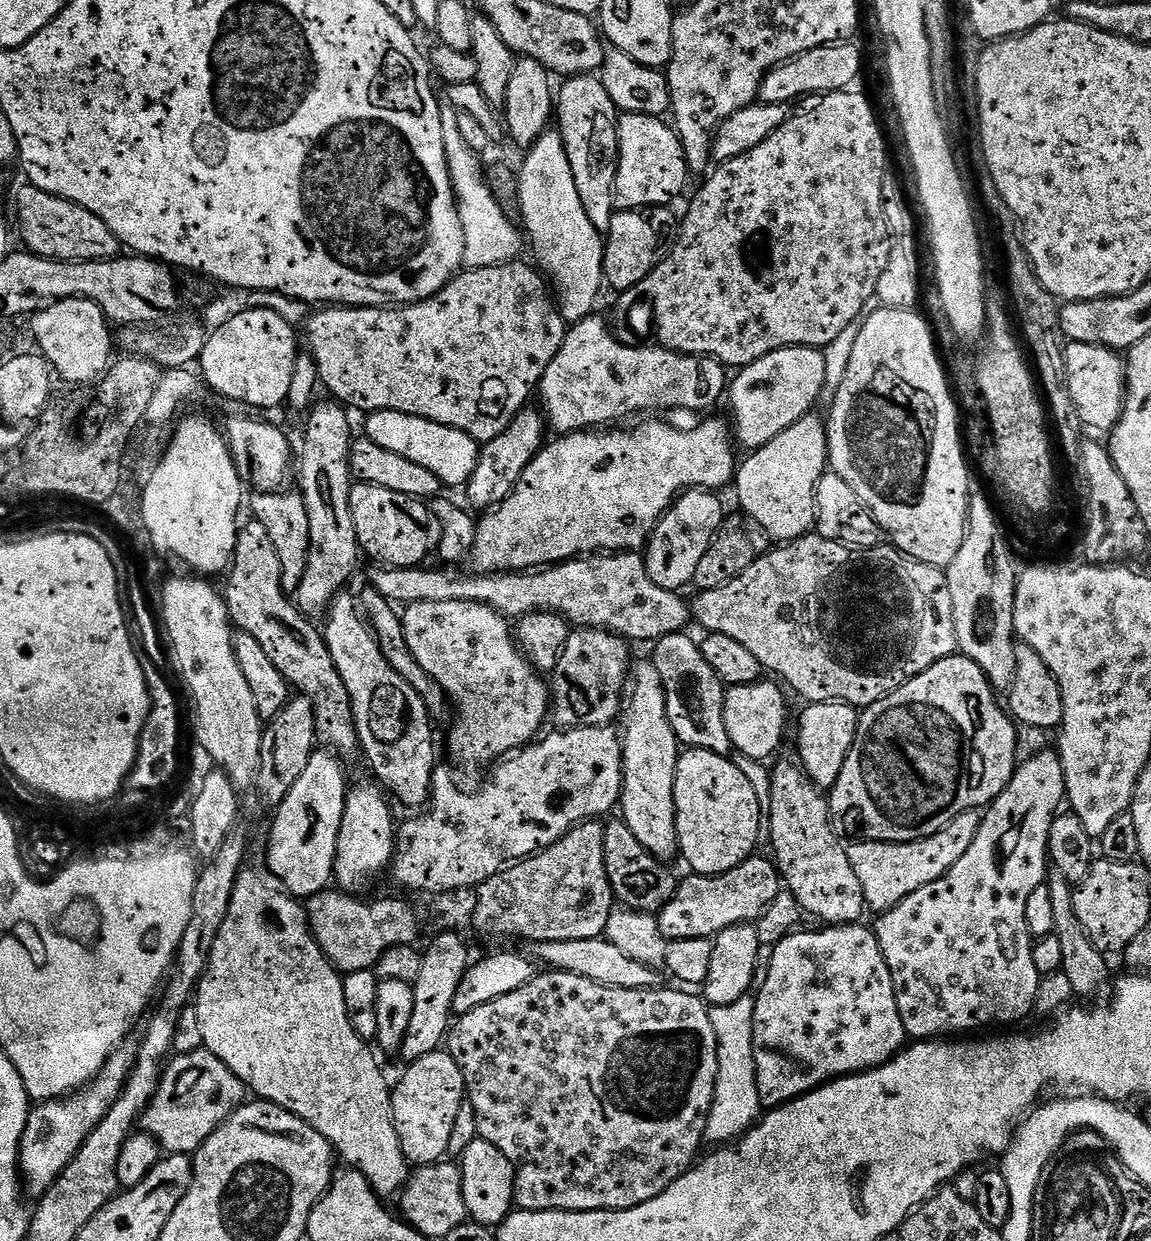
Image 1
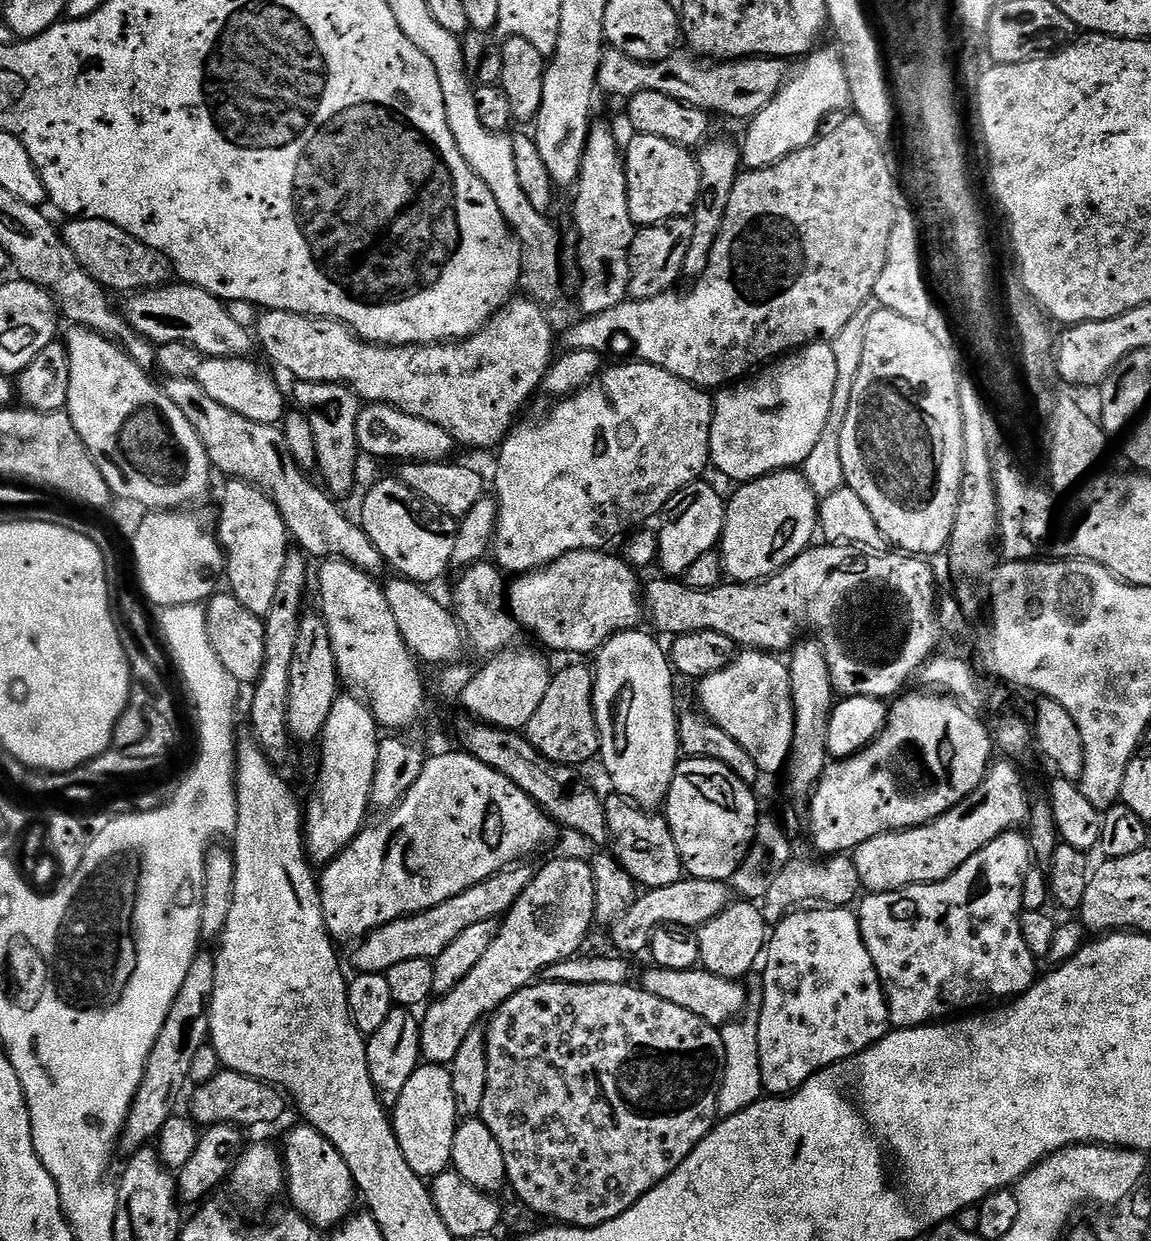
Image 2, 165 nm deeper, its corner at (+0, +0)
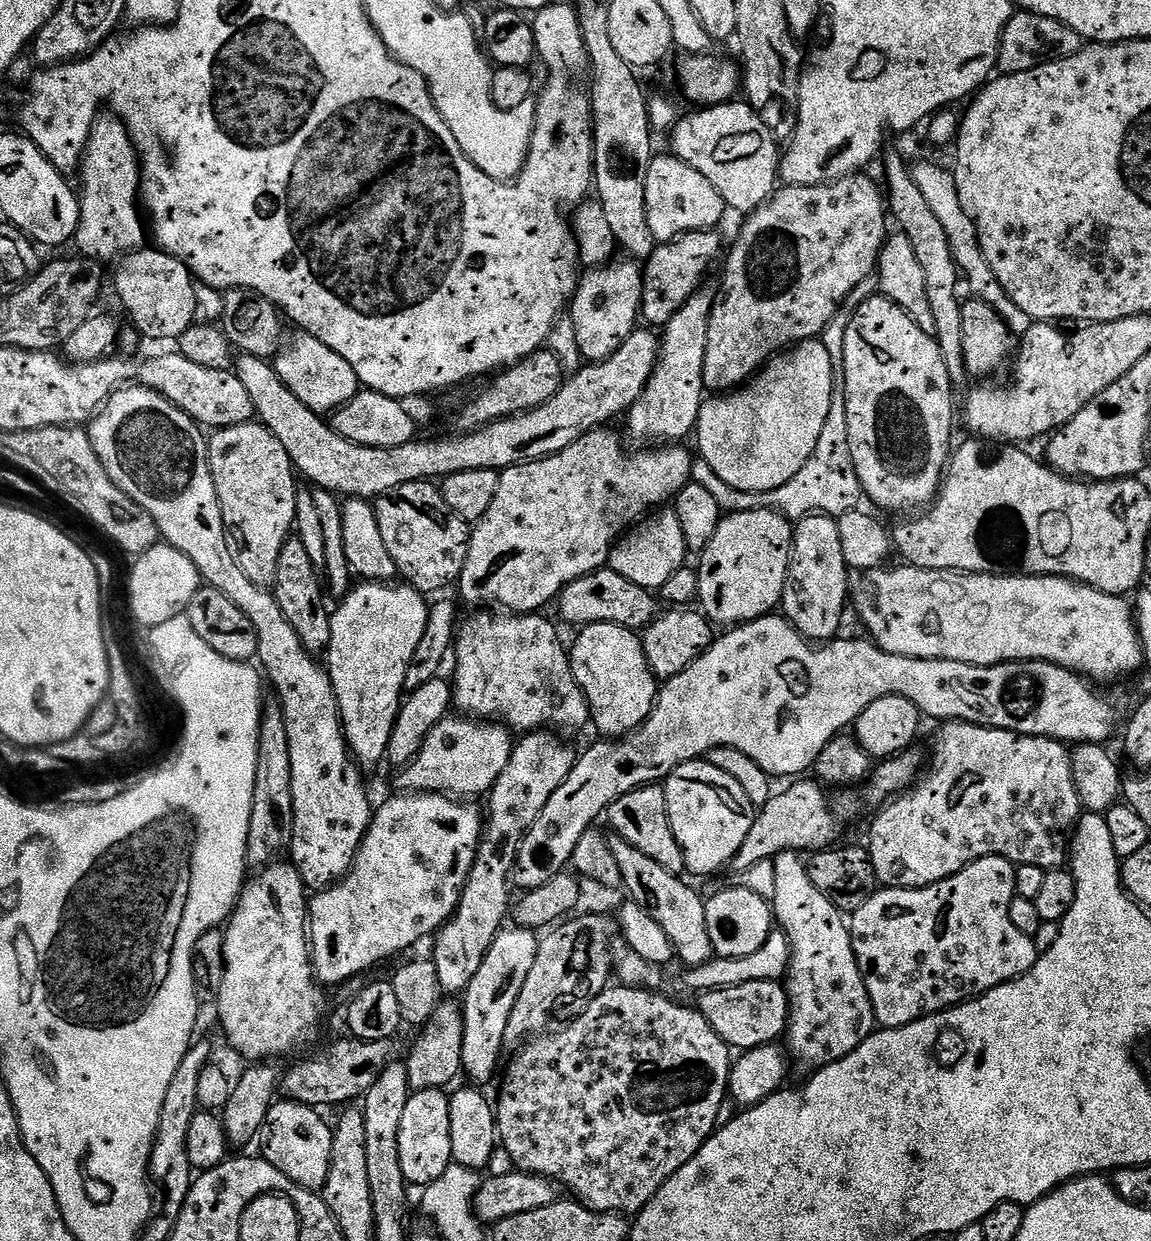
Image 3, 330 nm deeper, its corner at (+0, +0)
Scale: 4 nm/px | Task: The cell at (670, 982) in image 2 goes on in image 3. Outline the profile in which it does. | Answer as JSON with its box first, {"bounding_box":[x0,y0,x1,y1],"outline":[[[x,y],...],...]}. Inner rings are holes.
{"bounding_box":[698,981,788,1050],"outline":[[[781,981],[746,982],[743,986],[730,986],[699,993],[698,1010],[710,1022],[714,1034],[718,1034],[732,1050],[747,1050],[763,1044],[775,1044],[788,1031],[788,989]]]}

